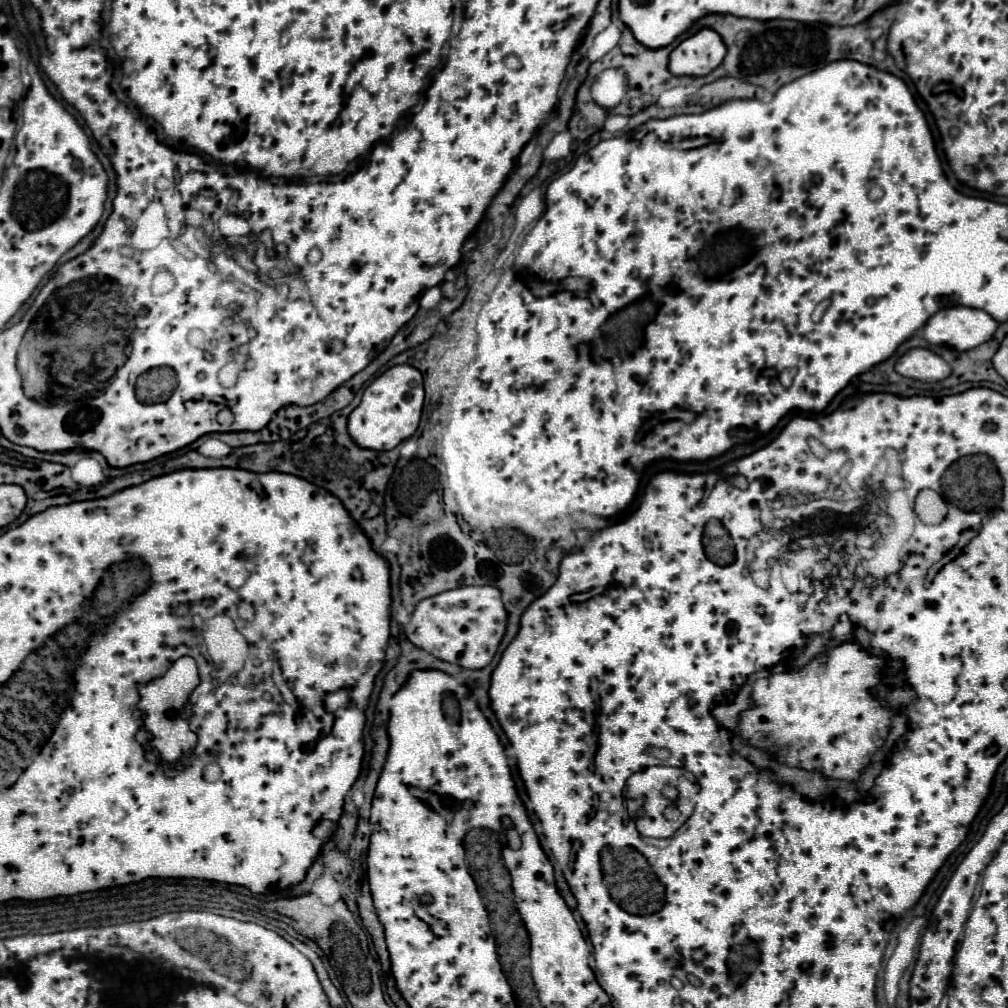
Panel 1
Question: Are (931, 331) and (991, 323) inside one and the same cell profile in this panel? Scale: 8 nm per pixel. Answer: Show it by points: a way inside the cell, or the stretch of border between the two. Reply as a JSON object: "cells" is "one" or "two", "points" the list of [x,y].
{"cells":"one","points":[[939,325],[960,314],[989,324]]}

